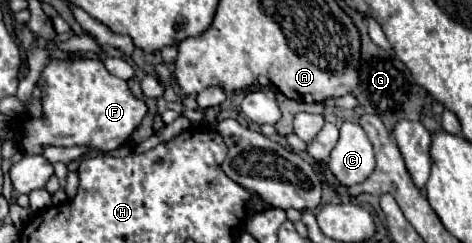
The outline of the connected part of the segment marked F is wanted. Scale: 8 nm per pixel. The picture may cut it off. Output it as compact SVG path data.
M51 60L45 70L41 72L41 92L43 92L43 116L39 118L27 118L23 126L23 152L25 154L41 154L43 146L83 146L89 144L101 152L111 152L119 146L123 146L133 130L141 124L141 120L147 114L147 106L143 100L137 100L129 88L127 82L109 74L107 68L99 60Z

